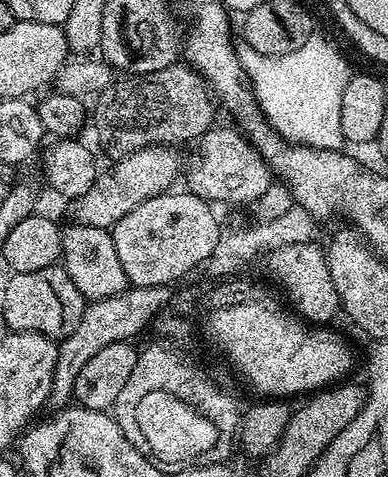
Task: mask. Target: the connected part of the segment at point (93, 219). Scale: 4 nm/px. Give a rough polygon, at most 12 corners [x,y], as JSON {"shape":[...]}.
{"shape":[[179,149],[119,159],[80,198],[71,221],[112,227],[180,174]]}

